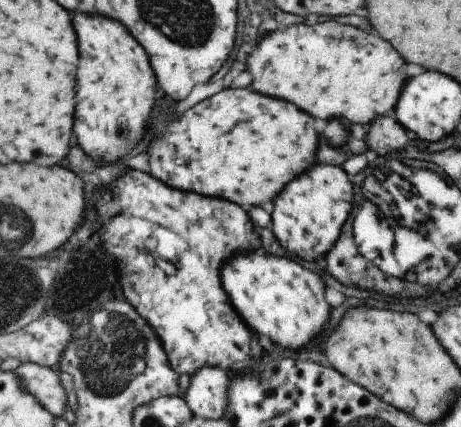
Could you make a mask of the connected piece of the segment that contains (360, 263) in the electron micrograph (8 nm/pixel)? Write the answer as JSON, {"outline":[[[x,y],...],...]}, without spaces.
{"outline":[[[349,214],[347,220],[345,220],[345,224],[342,224],[337,242],[335,242],[335,244],[331,246],[331,250],[325,254],[326,271],[335,278],[335,280],[339,280],[339,282],[345,284],[345,286],[357,286],[357,288],[365,288],[365,290],[373,290],[373,292],[383,292],[383,294],[389,294],[389,296],[401,294],[403,290],[409,290],[409,296],[429,296],[429,294],[431,294],[431,288],[429,288],[429,286],[419,286],[419,284],[411,284],[411,282],[401,280],[401,278],[385,276],[385,274],[383,274],[381,270],[377,270],[369,260],[365,260],[365,258],[359,256],[357,246],[355,246],[355,242],[353,242],[353,234],[351,234],[351,220],[353,220],[353,216]]]}

